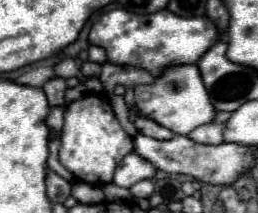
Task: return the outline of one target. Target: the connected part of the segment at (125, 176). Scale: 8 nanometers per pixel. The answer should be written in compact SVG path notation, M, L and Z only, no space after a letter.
M129 153L127 157L123 157L123 161L119 163L119 169L115 169L115 177L113 177L113 183L117 187L131 187L135 185L137 181L143 181L143 179L153 179L155 175L155 167L141 159L139 155L135 153Z

